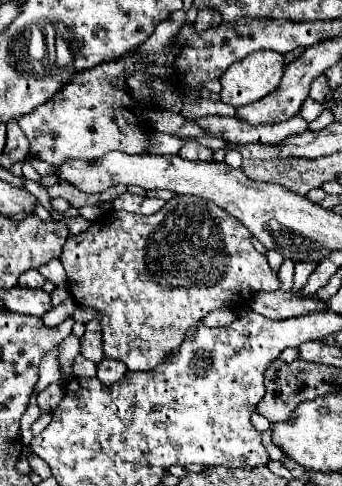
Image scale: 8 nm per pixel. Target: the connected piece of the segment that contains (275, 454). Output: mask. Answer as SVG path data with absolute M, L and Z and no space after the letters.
M266 430L266 432L262 432L262 444L264 444L264 448L268 450L268 454L270 454L270 460L278 460L278 462L284 462L286 460L286 454L272 442L272 438L270 438L270 430Z

